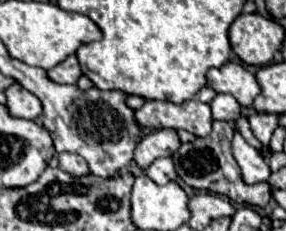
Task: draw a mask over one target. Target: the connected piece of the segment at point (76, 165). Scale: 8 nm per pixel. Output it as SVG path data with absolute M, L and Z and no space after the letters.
M64 152L64 154L58 154L58 160L60 160L60 170L64 170L64 172L68 172L72 176L86 176L88 174L86 160L76 156L76 154Z

